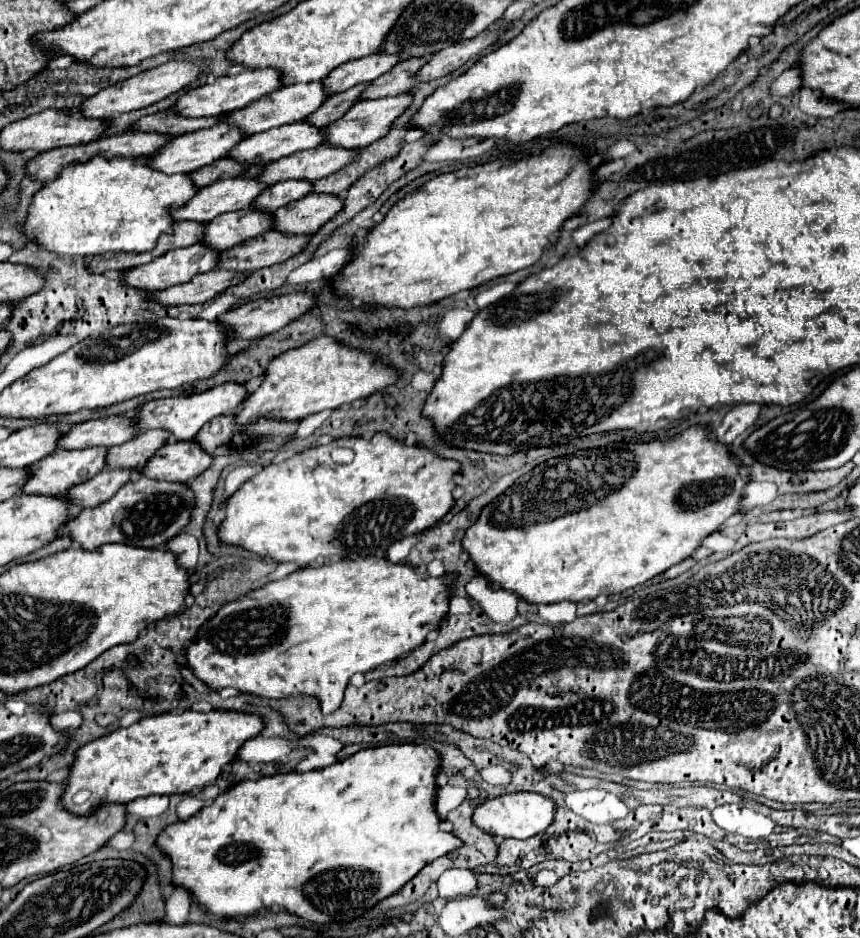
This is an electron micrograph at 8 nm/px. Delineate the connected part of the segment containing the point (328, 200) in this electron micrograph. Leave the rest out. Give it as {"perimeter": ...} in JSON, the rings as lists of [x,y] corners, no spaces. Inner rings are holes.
{"perimeter":[[[312,192],[306,198],[296,200],[294,204],[278,208],[274,212],[274,216],[278,216],[278,228],[274,228],[274,230],[282,230],[282,232],[290,232],[290,234],[314,234],[314,232],[318,232],[318,228],[322,228],[322,224],[332,220],[342,210],[344,210],[344,200],[340,196]]]}

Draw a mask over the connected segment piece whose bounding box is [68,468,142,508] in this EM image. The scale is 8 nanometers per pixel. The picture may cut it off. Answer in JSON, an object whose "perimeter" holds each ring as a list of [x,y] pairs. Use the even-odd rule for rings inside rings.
{"perimeter":[[[116,468],[116,470],[104,470],[98,476],[70,488],[68,498],[78,508],[94,508],[102,502],[106,502],[122,484],[130,482],[134,474],[142,474],[142,470],[130,470],[130,468]]]}

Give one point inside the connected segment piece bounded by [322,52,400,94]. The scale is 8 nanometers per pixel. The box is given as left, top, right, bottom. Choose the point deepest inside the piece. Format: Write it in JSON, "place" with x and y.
{"place":[367,69]}

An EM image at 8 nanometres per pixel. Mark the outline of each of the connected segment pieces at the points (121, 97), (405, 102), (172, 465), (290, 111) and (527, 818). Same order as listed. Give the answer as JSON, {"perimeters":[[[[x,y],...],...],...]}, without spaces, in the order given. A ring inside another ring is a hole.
{"perimeters":[[[[170,60],[166,64],[160,64],[152,70],[146,70],[138,76],[132,76],[124,82],[118,82],[114,86],[104,88],[102,92],[98,92],[96,96],[92,96],[92,100],[86,100],[80,108],[82,114],[88,118],[100,118],[100,120],[108,120],[108,118],[118,118],[124,112],[132,112],[132,110],[140,110],[146,108],[154,102],[160,102],[164,98],[168,98],[170,94],[176,94],[180,90],[184,90],[186,86],[190,86],[194,80],[200,78],[200,74],[204,72],[204,64],[202,62],[178,62],[178,60]]],[[[410,92],[406,94],[398,94],[398,96],[390,96],[390,98],[378,98],[378,100],[362,100],[362,104],[356,104],[354,108],[350,108],[350,112],[346,112],[346,116],[342,116],[342,120],[336,120],[334,124],[330,124],[330,144],[342,144],[344,148],[364,148],[370,146],[372,142],[384,138],[394,120],[400,118],[404,114],[404,110],[410,108],[414,96]]],[[[180,440],[170,442],[148,460],[144,466],[144,474],[154,480],[168,482],[192,482],[206,468],[210,468],[214,456],[210,456],[196,440]]],[[[320,80],[306,82],[306,84],[290,84],[290,86],[282,86],[278,92],[272,92],[270,96],[264,96],[262,100],[256,100],[256,104],[250,104],[250,108],[226,114],[224,120],[238,124],[250,136],[250,134],[266,132],[266,130],[282,126],[282,124],[294,124],[298,120],[304,120],[310,114],[314,114],[324,104],[326,98],[328,98],[328,94],[326,94],[324,84]]],[[[516,792],[498,796],[492,800],[486,800],[474,810],[474,824],[482,828],[484,832],[500,838],[532,838],[540,832],[544,832],[552,822],[556,814],[556,802],[548,796],[536,794],[536,792]]]]}

